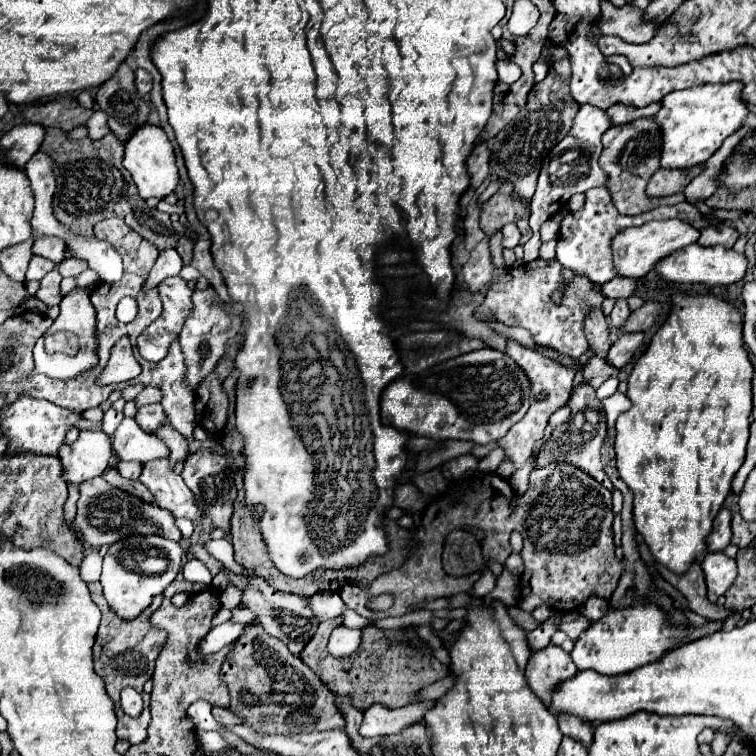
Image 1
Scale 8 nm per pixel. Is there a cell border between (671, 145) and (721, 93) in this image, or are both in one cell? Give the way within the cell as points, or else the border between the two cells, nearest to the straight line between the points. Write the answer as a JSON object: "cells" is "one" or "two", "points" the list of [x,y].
{"cells":"one","points":[[696,119]]}

